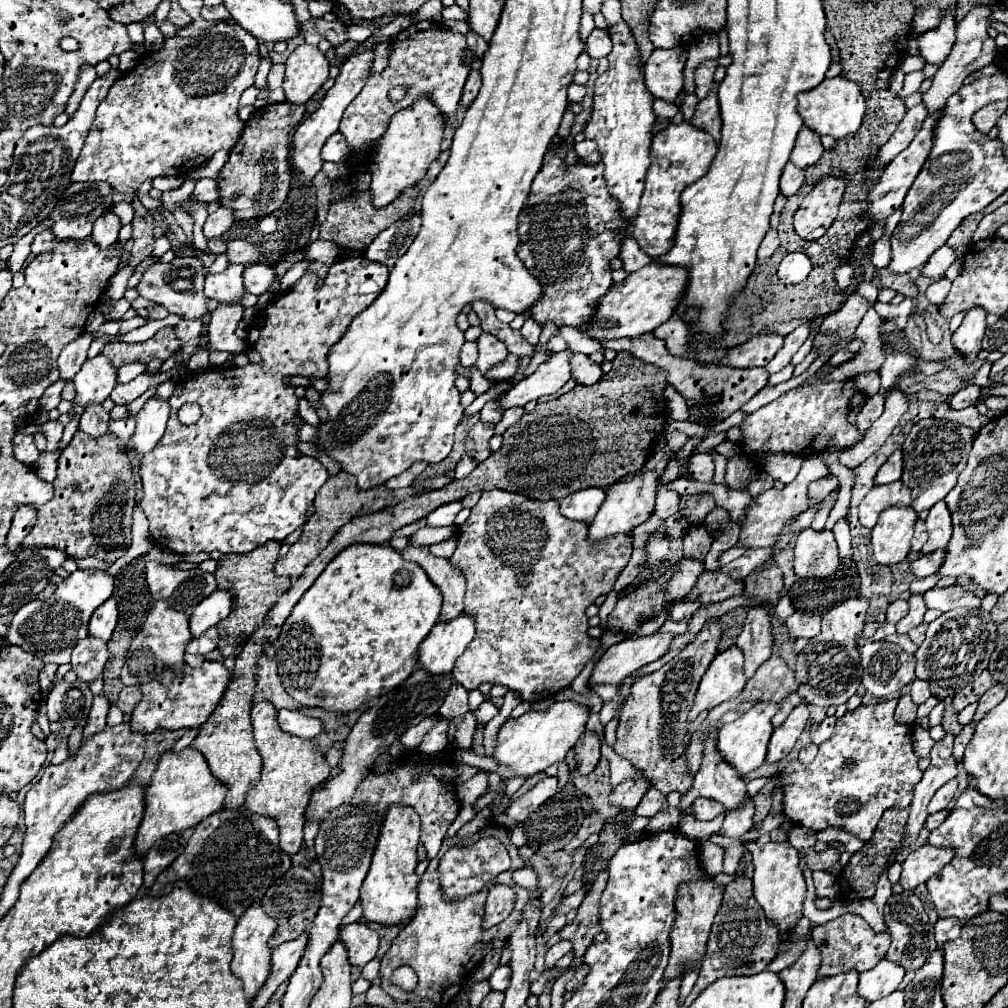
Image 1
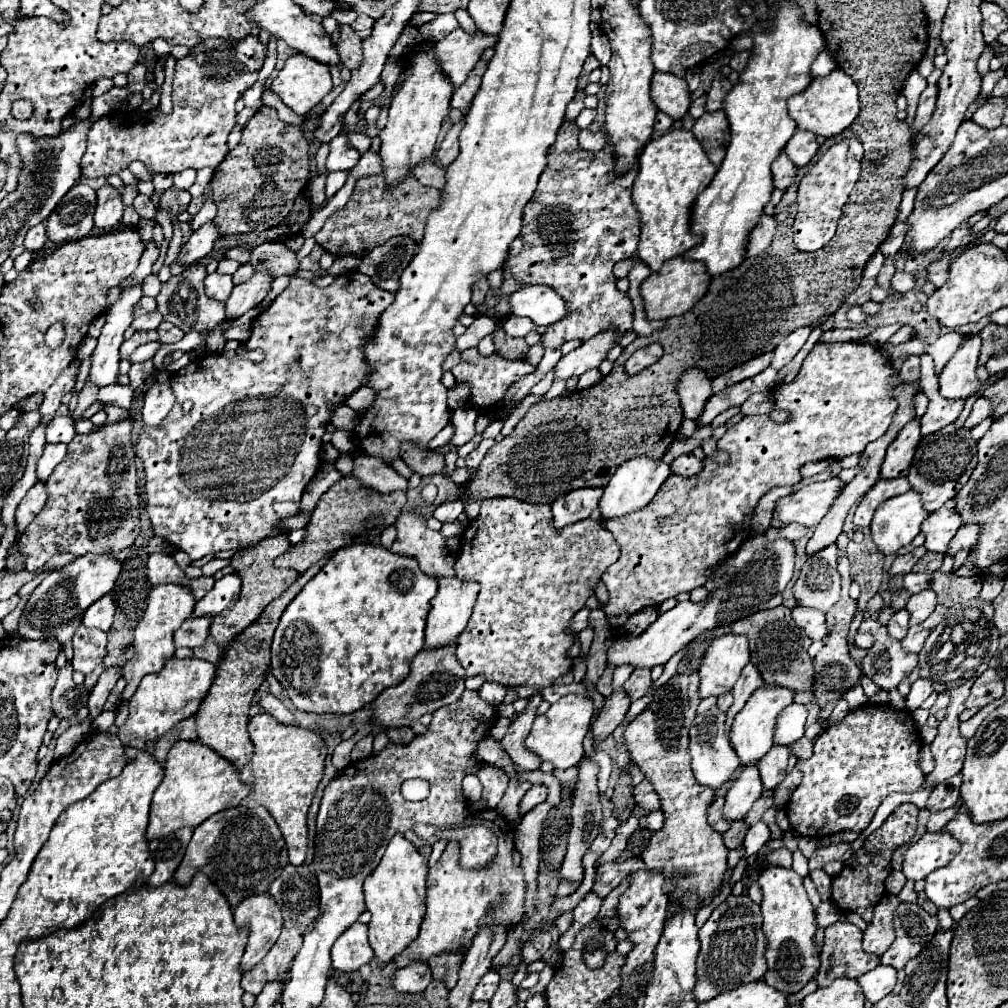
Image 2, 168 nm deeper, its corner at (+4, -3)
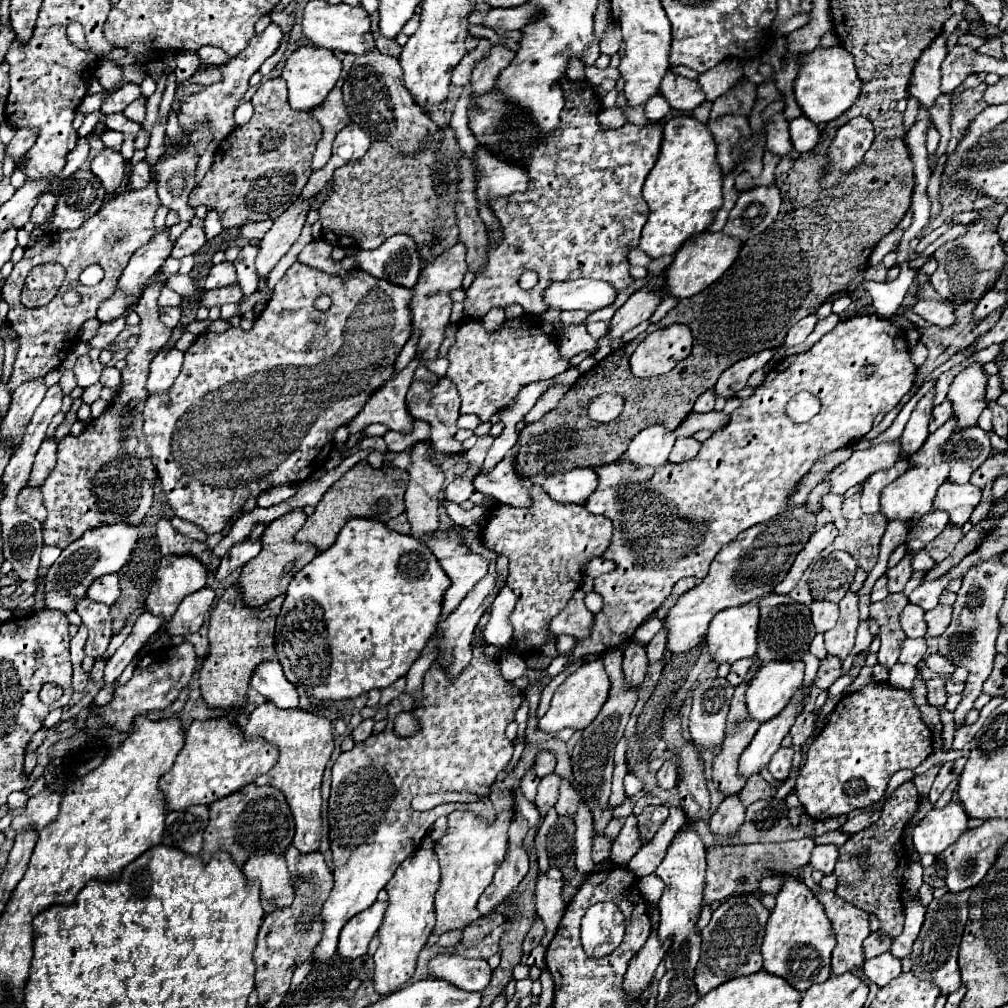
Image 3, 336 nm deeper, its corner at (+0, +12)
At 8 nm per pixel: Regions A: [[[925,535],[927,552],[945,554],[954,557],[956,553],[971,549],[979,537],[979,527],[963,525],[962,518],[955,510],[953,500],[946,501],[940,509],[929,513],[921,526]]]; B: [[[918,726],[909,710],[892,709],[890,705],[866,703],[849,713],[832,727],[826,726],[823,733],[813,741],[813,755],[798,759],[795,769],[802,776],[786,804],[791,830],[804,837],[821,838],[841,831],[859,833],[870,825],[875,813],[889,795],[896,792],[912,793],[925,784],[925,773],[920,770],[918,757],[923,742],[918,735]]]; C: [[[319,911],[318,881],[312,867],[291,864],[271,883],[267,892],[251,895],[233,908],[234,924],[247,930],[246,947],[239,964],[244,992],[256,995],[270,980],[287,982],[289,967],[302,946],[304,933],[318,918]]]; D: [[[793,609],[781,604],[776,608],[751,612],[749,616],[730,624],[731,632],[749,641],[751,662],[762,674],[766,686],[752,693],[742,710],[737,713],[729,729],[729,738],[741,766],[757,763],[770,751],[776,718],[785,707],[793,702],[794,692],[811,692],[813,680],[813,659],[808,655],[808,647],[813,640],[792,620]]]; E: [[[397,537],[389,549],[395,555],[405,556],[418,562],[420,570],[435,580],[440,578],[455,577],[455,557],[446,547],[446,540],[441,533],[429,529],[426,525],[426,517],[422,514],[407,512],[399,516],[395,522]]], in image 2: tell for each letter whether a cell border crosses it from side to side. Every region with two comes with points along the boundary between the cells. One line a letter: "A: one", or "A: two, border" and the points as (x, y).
A: two, border (962, 524), (949, 541), (945, 554)
B: one
C: two, border (267, 892), (281, 916), (281, 928), (273, 945), (254, 968), (243, 972)
D: two, border (766, 685), (787, 687), (793, 692)
E: one

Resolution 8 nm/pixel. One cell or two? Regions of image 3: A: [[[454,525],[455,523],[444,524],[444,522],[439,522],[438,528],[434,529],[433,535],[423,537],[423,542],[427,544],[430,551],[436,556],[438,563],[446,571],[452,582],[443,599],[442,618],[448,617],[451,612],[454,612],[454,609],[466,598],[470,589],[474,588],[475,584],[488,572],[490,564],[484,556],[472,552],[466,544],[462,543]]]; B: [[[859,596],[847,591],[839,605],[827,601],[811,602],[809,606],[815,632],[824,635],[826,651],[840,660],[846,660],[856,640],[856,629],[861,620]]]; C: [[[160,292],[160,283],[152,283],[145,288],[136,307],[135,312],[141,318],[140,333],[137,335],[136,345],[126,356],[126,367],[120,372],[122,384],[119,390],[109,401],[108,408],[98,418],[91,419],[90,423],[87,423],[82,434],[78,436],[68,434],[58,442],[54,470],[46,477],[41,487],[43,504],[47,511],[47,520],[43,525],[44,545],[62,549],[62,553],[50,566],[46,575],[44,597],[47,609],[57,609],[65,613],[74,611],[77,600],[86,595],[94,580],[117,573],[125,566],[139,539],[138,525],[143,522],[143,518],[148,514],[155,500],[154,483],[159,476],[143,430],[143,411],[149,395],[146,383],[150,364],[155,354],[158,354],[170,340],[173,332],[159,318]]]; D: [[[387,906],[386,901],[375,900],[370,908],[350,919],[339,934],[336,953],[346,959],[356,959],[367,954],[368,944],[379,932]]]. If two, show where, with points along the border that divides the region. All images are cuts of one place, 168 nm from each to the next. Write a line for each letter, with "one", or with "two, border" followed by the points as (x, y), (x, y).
A: one
B: two, border (839, 605), (837, 621), (823, 634)
C: two, border (137, 526), (121, 520), (115, 523), (103, 523), (87, 530), (62, 549)
D: one

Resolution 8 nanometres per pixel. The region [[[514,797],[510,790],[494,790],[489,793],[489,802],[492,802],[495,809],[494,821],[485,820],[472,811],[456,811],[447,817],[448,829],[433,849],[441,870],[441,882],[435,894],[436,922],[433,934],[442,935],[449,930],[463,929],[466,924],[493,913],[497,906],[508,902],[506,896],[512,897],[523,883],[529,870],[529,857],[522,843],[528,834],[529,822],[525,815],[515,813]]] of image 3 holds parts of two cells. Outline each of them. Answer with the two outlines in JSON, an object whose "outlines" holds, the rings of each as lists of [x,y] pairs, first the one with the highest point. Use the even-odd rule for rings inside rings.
{"outlines":[[[[494,790],[489,793],[489,802],[492,802],[495,809],[494,821],[485,820],[472,811],[456,811],[447,817],[448,829],[433,849],[441,870],[441,882],[435,894],[436,922],[433,934],[442,935],[449,930],[463,929],[466,924],[482,917],[477,903],[504,860],[510,823],[516,815],[514,797],[510,790]]],[[[515,815],[508,831],[508,845],[502,864],[496,870],[492,883],[480,895],[477,907],[480,914],[489,915],[500,904],[512,897],[518,886],[523,883],[529,870],[528,853],[522,846],[529,831],[529,822],[525,815]]]]}

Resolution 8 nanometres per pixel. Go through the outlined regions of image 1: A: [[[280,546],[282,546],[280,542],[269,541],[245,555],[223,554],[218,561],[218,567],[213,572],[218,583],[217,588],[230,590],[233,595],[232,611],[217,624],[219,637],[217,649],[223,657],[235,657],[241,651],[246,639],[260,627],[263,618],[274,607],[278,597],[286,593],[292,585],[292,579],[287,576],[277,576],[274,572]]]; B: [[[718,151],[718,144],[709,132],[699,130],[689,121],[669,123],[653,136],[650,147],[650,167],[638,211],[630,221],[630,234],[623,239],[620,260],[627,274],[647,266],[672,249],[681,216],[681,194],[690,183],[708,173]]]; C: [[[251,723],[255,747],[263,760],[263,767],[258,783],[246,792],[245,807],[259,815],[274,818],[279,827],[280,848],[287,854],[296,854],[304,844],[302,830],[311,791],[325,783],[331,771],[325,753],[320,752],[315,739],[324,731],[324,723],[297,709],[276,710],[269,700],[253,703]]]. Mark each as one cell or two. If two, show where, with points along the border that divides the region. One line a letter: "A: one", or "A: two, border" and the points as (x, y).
A: one
B: two, border (631, 234), (637, 244), (654, 259)
C: two, border (277, 710), (276, 721), (284, 731), (300, 737), (314, 739)

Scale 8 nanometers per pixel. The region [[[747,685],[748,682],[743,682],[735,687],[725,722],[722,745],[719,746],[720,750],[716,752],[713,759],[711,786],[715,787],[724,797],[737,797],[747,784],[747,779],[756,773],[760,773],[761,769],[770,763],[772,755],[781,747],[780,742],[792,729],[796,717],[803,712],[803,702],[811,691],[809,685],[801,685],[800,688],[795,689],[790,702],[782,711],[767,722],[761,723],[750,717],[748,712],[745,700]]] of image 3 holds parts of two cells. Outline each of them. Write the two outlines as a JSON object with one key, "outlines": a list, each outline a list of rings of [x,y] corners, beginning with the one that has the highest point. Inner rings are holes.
{"outlines":[[[[748,682],[740,683],[735,687],[734,695],[729,707],[728,715],[725,722],[724,737],[722,745],[719,746],[716,756],[714,756],[712,764],[712,781],[711,786],[715,787],[720,794],[724,797],[737,797],[739,792],[742,791],[747,784],[745,779],[739,771],[740,755],[744,752],[744,749],[750,744],[750,741],[754,739],[755,733],[760,729],[761,722],[757,722],[752,717],[747,709],[745,700],[745,693],[747,690]]],[[[803,684],[800,688],[795,689],[788,705],[774,718],[761,723],[754,739],[740,755],[739,771],[745,779],[760,773],[761,769],[770,763],[772,755],[781,747],[780,742],[792,729],[796,717],[803,712],[803,702],[810,694],[810,688],[809,685]]]]}

